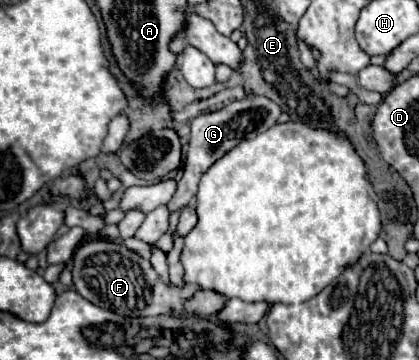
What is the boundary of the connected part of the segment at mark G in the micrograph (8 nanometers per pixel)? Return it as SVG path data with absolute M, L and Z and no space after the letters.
M249 96L243 100L235 100L231 104L227 104L225 108L217 110L217 112L209 112L209 114L199 114L193 122L191 122L191 140L189 140L189 152L187 152L187 160L185 160L185 172L183 178L179 180L179 188L175 192L175 196L171 198L171 202L167 204L169 210L177 210L187 206L199 186L199 180L203 176L203 172L207 172L207 168L211 168L211 164L215 164L221 156L225 156L231 148L235 148L241 140L245 138L255 138L257 134L269 130L271 126L277 124L281 116L281 108L279 104L275 104L273 100L267 100L265 96Z

